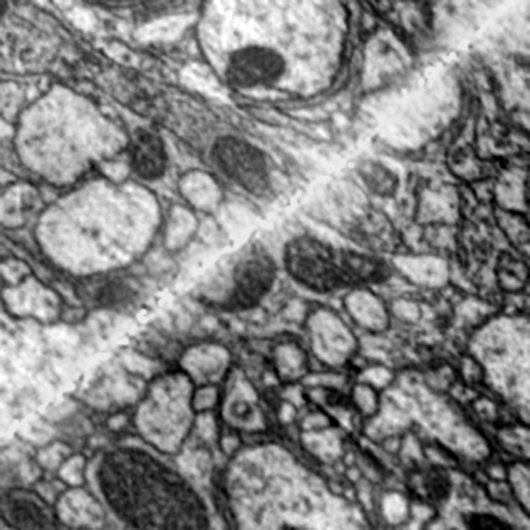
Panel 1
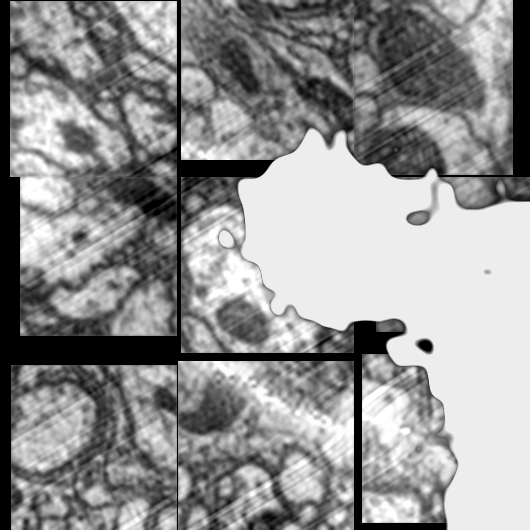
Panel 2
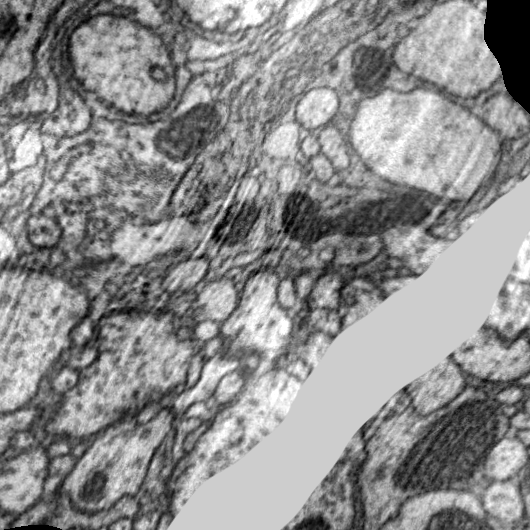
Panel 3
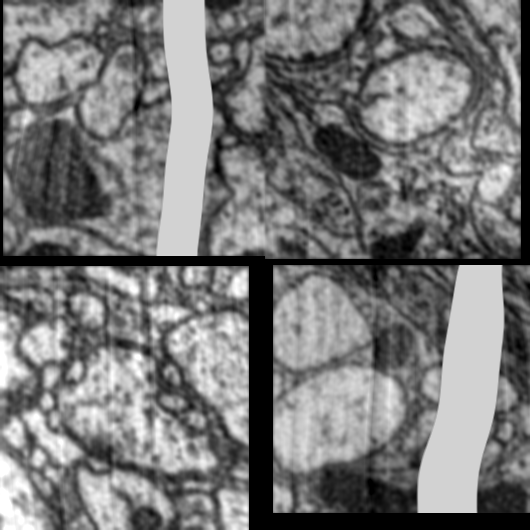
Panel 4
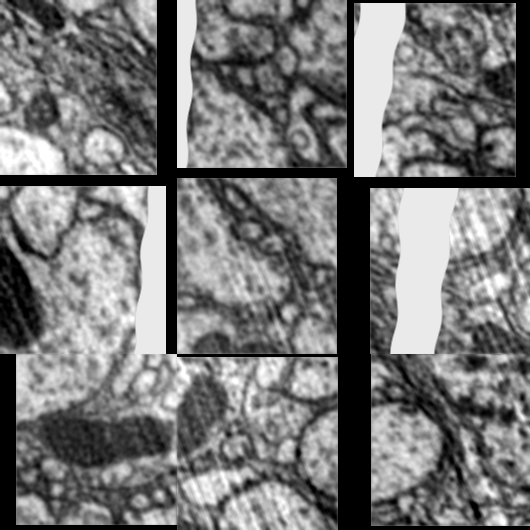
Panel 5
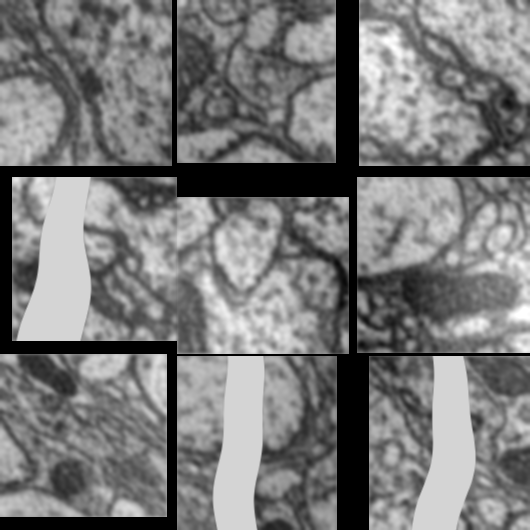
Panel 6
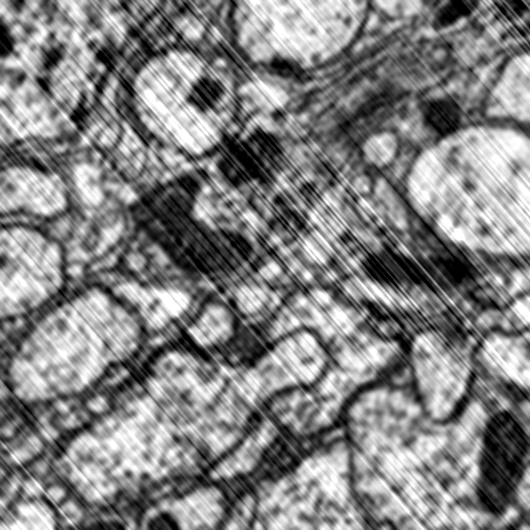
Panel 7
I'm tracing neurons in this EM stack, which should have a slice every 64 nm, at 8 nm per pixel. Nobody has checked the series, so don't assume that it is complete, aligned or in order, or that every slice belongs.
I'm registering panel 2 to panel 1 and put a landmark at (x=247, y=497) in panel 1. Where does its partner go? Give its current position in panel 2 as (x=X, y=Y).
(x=198, y=259)

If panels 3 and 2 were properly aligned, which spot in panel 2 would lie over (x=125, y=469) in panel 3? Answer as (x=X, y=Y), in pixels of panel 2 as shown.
(x=34, y=125)

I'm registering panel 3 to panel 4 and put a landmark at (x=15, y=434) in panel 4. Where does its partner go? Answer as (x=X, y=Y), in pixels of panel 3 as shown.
(x=228, y=387)

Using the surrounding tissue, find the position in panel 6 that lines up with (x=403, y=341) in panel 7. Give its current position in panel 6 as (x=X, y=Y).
(x=289, y=209)

